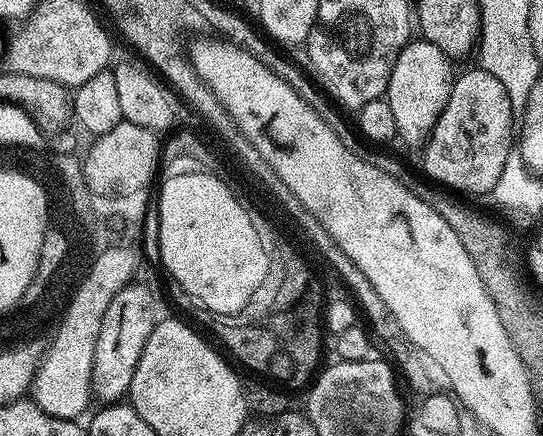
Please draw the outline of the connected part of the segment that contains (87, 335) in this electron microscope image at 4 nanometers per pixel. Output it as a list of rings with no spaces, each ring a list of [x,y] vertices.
[[[90,278],[79,297],[73,301],[69,319],[61,331],[59,347],[49,356],[49,363],[38,380],[38,395],[33,399],[33,403],[38,404],[47,414],[64,420],[77,420],[81,415],[86,415],[85,407],[91,401],[93,391],[91,374],[95,362],[95,342],[99,338],[101,313],[109,303],[111,290],[111,286],[103,286],[101,282],[95,282],[95,278]]]

